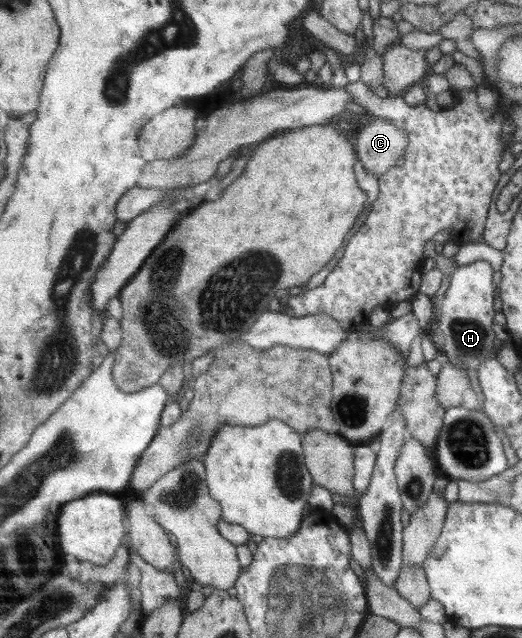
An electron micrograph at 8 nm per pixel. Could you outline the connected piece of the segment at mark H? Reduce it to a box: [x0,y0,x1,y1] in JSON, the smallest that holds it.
[439,261,494,371]

